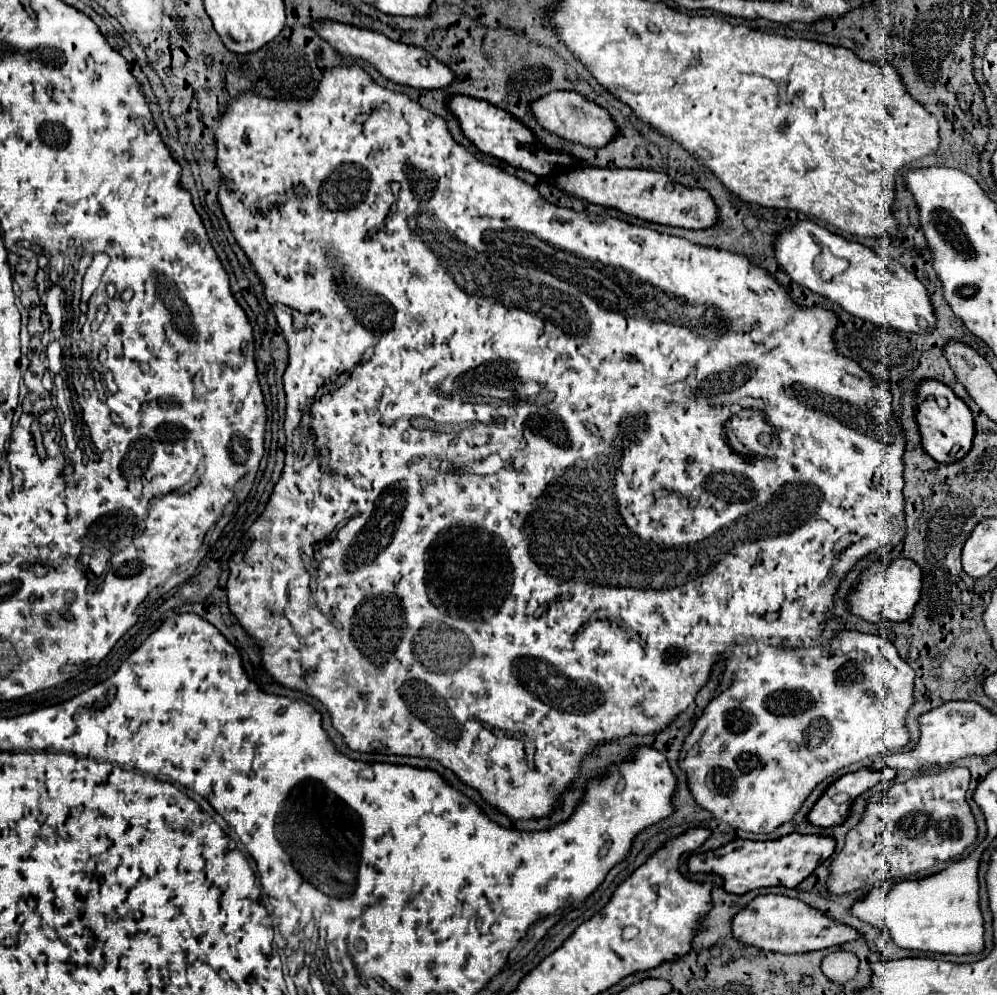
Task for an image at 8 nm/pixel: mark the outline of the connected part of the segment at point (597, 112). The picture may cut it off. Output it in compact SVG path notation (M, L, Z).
M552 92L546 94L544 98L532 102L532 112L536 114L536 120L550 130L552 134L558 134L570 142L578 142L590 148L600 148L606 146L608 142L612 142L616 138L616 124L612 120L612 116L600 108L598 104L594 104L592 100L584 98L578 92Z

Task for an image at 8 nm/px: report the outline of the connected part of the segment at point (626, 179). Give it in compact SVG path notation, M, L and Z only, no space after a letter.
M578 166L570 172L556 174L550 178L558 188L568 194L580 196L592 204L610 206L624 214L634 214L648 222L694 228L704 230L716 226L718 222L718 206L706 190L690 190L670 176L654 172L654 170L630 170L630 168L590 168Z

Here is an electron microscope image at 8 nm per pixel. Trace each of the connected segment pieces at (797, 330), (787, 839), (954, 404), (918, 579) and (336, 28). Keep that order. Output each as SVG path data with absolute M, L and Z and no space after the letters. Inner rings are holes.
M352 64L352 66L334 66L334 68L328 68L328 70L324 70L324 72L322 72L322 78L320 78L320 82L318 82L318 88L316 88L316 92L314 92L314 94L312 94L312 96L310 96L310 98L304 98L304 100L276 100L276 98L266 98L266 96L262 96L262 94L256 94L256 92L252 92L252 90L250 90L250 92L244 92L244 94L238 94L238 96L236 96L236 98L232 98L232 100L230 100L230 102L228 102L228 104L226 104L226 108L224 108L224 112L222 112L222 114L220 114L220 118L216 118L216 130L214 130L214 140L216 140L216 168L218 168L218 170L220 170L220 174L222 174L222 182L220 182L220 188L218 188L218 204L220 204L220 208L222 208L222 212L224 212L224 216L226 216L226 220L228 220L228 226L230 226L230 230L232 230L232 234L234 234L234 238L236 238L236 242L238 242L238 244L240 244L240 248L242 248L242 250L244 250L244 254L246 254L246 258L248 258L248 262L250 262L250 266L252 266L252 268L254 268L254 272L256 272L256 274L258 274L258 278L260 278L260 280L262 280L262 284L264 284L264 298L266 298L266 302L268 302L268 304L270 304L270 306L272 306L272 308L274 308L274 306L278 306L278 304L282 304L282 306L288 306L288 308L292 308L292 310L296 310L296 312L300 312L300 314L304 314L304 316L308 316L308 322L306 322L306 324L304 324L304 326L302 326L302 328L300 328L300 330L294 330L294 326L292 326L292 322L290 322L290 320L288 320L288 322L282 322L282 320L280 320L280 330L282 330L282 334L284 334L284 338L286 338L286 344L288 344L288 366L286 366L286 372L284 372L284 378L282 378L282 380L284 380L284 392L286 392L286 418L284 418L284 432L286 432L286 450L284 450L284 452L286 452L286 460L284 460L284 470L282 470L282 474L280 474L280 480L278 480L278 482L276 482L276 486L274 486L274 490L272 490L272 496L270 496L270 500L268 500L268 504L266 504L266 508L264 508L264 512L262 512L262 514L260 514L260 516L258 516L258 518L256 518L256 522L254 522L254 524L252 524L252 526L250 526L250 528L248 528L248 534L246 534L246 536L244 536L244 540L242 540L242 546L239 546L239 547L238 547L238 548L237 548L237 549L236 549L236 551L234 551L234 553L233 553L233 555L232 555L232 557L231 557L231 558L230 558L230 560L229 560L229 562L228 562L228 566L230 566L230 578L228 578L228 584L226 584L226 594L228 594L228 608L230 608L230 612L232 612L232 614L234 614L234 616L236 616L236 620L238 620L238 624L240 624L240 626L242 626L242 628L244 628L244 632L246 632L246 634L248 634L248 636L250 636L250 638L252 638L252 640L254 640L254 642L256 642L256 644L258 644L258 646L260 646L260 662L262 662L262 668L264 668L264 670L266 670L266 672L268 672L268 674L270 674L270 676L272 676L272 680L274 680L274 682L278 682L278 684L282 684L282 686L286 686L286 688L292 688L292 690L302 690L302 692L306 692L306 694L310 694L310 696L314 696L314 698L316 698L316 700L320 700L320 704L324 704L324 706L326 706L326 710L328 710L328 712L330 712L330 718L332 718L332 726L334 726L334 728L336 728L336 730L338 730L338 732L340 732L340 736L342 736L342 738L344 738L344 744L346 744L346 746L348 746L348 748L350 748L350 750L356 750L356 752L380 752L380 754L398 754L398 756L416 756L416 758L428 758L428 760L436 760L436 762L438 762L438 764L442 764L442 766L444 766L444 768L448 768L448 770L452 770L452 772L454 772L454 774L456 774L456 776L458 776L458 778L460 778L460 782L464 782L464 784L468 784L468 786L472 786L472 788L476 788L476 790L478 790L478 792L480 792L480 796L482 796L482 798L484 798L484 800L486 800L486 802L488 802L488 804L490 804L490 806L492 806L492 808L496 808L496 810L500 810L500 812L502 812L502 814L506 814L506 816L510 816L510 818L514 818L514 820L530 820L530 818L544 818L544 816L548 816L548 814L550 814L550 812L552 812L552 810L554 810L554 808L558 808L558 806L560 806L560 800L556 800L556 798L558 798L558 796L560 796L560 794L562 794L562 792L564 792L564 790L566 790L566 788L568 788L568 786L570 786L570 784L572 784L572 780L574 780L574 778L576 778L576 776L578 776L578 772L580 772L580 764L582 764L582 760L584 760L584 756L586 756L586 754L590 754L590 752L592 752L592 750L594 750L594 748L596 748L596 746L598 746L598 744L602 744L602 742L610 742L610 740L618 740L618 738L624 738L624 736L630 736L630 734L638 734L638 736L646 736L646 734L656 734L656 732L660 732L660 730L664 730L664 728L668 728L668 726L670 726L670 724L672 724L672 722L674 722L674 718L676 718L676 716L678 716L678 714L682 714L682 712L684 712L684 710L686 710L686 708L688 708L688 704L690 704L690 702L692 702L692 700L694 700L694 698L696 698L696 694L698 694L698 690L700 690L700 688L702 688L702 686L704 686L704 684L706 684L706 682L708 682L708 678L710 678L710 670L712 670L712 666L714 666L714 664L716 664L716 662L718 662L718 660L720 660L720 656L724 656L724 654L730 654L730 652L734 652L734 646L736 646L736 644L740 644L740 642L742 642L742 640L746 640L746 638L756 638L756 640L772 640L772 642L776 642L776 644L786 644L786 646L788 646L788 644L790 644L790 648L794 648L794 646L806 646L806 644L810 644L810 642L814 642L814 640L818 640L818 638L820 638L820 634L822 634L822 628L824 628L824 624L826 624L826 620L828 620L828 618L830 618L830 616L832 616L832 612L830 612L830 610L832 610L832 608L834 608L834 594L836 594L836 590L838 590L838 584L840 584L840 580L842 580L842 578L844 578L844 576L846 576L846 574L848 574L848 572L850 572L850 568L852 568L852 566L854 566L854 564L856 564L856 562L858 562L858 560L860 560L860 558L864 558L864 556L866 556L866 554L870 554L870 552L874 552L874 550L878 550L878 534L880 534L880 528L882 528L882 524L890 524L890 522L888 522L888 516L892 516L892 506L890 506L890 502L892 502L892 500L898 500L898 502L900 502L900 508L902 508L902 502L904 502L904 494L902 494L902 488L904 488L904 478L902 478L902 474L904 474L904 460L902 460L902 452L904 452L904 448L906 448L906 438L904 438L904 428L902 428L902 426L900 426L900 422L898 422L898 420L896 420L896 416L894 416L894 408L892 408L892 392L890 392L890 382L888 382L888 380L882 380L882 382L880 382L880 384L876 384L876 380L874 380L874 378L872 378L872 374L870 374L870 372L866 372L866 370L864 370L864 368L862 368L862 366L860 366L860 364L858 364L858 362L854 362L854 360L850 360L850 358L844 358L844 356L842 356L842 354L838 354L838 352L836 352L836 348L834 348L834 338L832 338L832 334L834 334L834 330L836 330L836 326L838 326L838 322L840 322L840 318L838 318L838 316L836 316L836 314L834 314L834 312L832 312L832 310L828 310L828 308L824 308L824 306L810 306L810 308L808 308L808 306L800 306L800 304L798 304L798 302L796 302L796 300L792 300L792 298L790 298L790 294L788 294L788 290L786 290L786 288L784 288L784 286L782 286L782 284L780 284L780 282L778 282L778 280L776 280L776 278L774 278L774 276L772 276L772 274L770 274L770 272L768 272L768 270L764 270L764 268L760 268L760 266L756 266L756 264L752 264L752 262L750 262L750 260L748 260L748 258L746 258L746 256L742 256L742 254L732 254L732 252L728 252L728 250L722 250L722 248L704 248L704 246L700 246L700 244L694 244L694 242L690 242L690 240L686 240L686 238L678 238L678 236L670 236L670 234L660 234L660 232L656 232L656 230L652 230L652 228L644 228L644 226L634 226L634 224L628 224L628 222L624 222L624 220L618 220L618 218L614 218L614 216L610 216L610 218L608 218L608 220L606 220L606 218L602 218L602 216L590 216L590 214L586 214L586 212L574 212L574 210L568 210L568 208L556 208L556 206L552 206L552 204L550 204L550 202L548 202L548 200L544 200L544 198L542 198L542 196L540 196L540 192L538 192L538 190L536 190L536 188L534 188L534 186L530 186L530 184L526 184L526 182L524 182L524 180L520 180L520 178L518 178L518 176L514 176L514 174L510 174L510 172L506 172L506 170L500 170L500 168L496 168L496 166L490 166L490 164L484 164L484 162L482 162L482 160L478 160L478 158L474 158L474 156L472 156L472 152L470 152L470 150L466 150L466 148L464 148L464 146L462 146L462 144L458 144L458 142L456 142L456 140L454 140L454 138L452 138L452 134L450 134L450 132L448 132L448 126L446 126L446 120L444 120L444 118L442 118L442 116L438 116L438 114L434 114L434 112L430 112L430 110L426 110L426 108L422 108L422 106L420 106L420 104L418 104L418 102L414 102L414 100L410 100L410 98L408 98L408 96L404 96L404 94L400 94L400 92L392 92L392 90L388 90L388 88L382 88L382 86L378 86L378 84L376 84L376 82L374 82L374 80L372 80L372 78L370 78L370 76L368 76L368 72L366 72L366 70L362 70L362 68L360 68L360 66L358 66L358 64ZM344 372L350 372L350 374L348 374L348 378L346 378L346 382L344 382L344 386L340 386L340 388L336 388L336 390L334 390L334 392L330 392L330 394L324 394L324 396L322 396L322 398L316 398L316 394L318 394L318 390L320 390L320 388L322 388L322 386L328 386L328 384L332 384L332 382L336 382L336 380L338 380L338 376L340 376L340 374L344 374ZM748 396L750 396L750 398L754 398L754 400L760 400L760 402L762 402L762 412L764 412L764 416L766 416L766 420L768 420L768 424L770 424L770 426L774 426L774 428L776 428L776 432L784 432L784 434L780 434L780 452L778 452L778 454L776 454L776 456L774 456L774 458L768 458L768 460L756 460L756 458L746 458L746 456L740 456L740 454L738 454L738 452L734 452L734 450L732 450L732 448L730 448L730 446L728 446L728 440L726 440L726 432L724 432L724 424L726 424L726 420L728 420L728 418L732 418L732 416L734 416L734 414L736 414L736 412L740 412L740 402L738 402L738 400L742 400L742 398L748 398ZM310 404L312 404L312 422L310 422L310 430L312 430L312 434L310 434L310 436L312 436L312 440L314 440L314 442L312 442L312 444L314 444L314 448L316 448L316 450L318 450L318 448L322 448L322 446L328 446L328 450L330 450L330 458L328 458L328 466L322 466L322 464L320 464L320 462L318 462L318 460L316 460L316 458L308 458L308 460L306 460L306 458L304 458L304 454L306 454L306 436L304 436L304 440L302 440L302 444L300 444L300 446L298 446L298 450L296 450L296 430L298 430L298 428L296 428L296 424L298 424L298 422L300 422L300 420L302 420L302 414L304 414L304 408L306 408L306 406L310 406ZM488 454L498 454L498 456L500 456L500 458L502 458L502 460L504 460L504 462L510 462L510 464L514 464L514 468L508 468L508 474L504 474L504 470L500 470L500 472L496 472L496 474L476 474L476 472L474 472L474 464L476 464L476 460L484 460L484 458L486 458L486 456L488 456ZM866 500L868 500L868 502L870 502L870 508L864 508L864 502L866 502ZM846 532L858 532L858 534L862 534L862 536L866 536L866 538L864 538L864 540L860 540L860 542L856 542L856 544L852 544L852 546L848 546L848 548L846 548L846 550L842 550L842 552L840 552L840 554L834 554L834 544L836 544L836 542L838 542L838 538L840 538L840 536L844 536L844 534L846 534ZM430 622L432 622L432 624L442 624L442 626L448 626L448 628L452 628L452 630L422 630L422 628L424 628L424 626L426 626L426 624L430 624ZM512 732L524 732L524 734L528 734L528 736L532 736L532 738L534 738L534 740L536 740L536 744L538 744L538 750L536 750L536 754L538 754L538 762L536 762L536 770L532 770L532 766L530 766L530 764L526 764L526 750L524 750L524 742L520 742L520 740L518 740L518 738L514 738L514 734L512 734Z
M788 834L778 840L754 842L754 840L734 840L722 848L706 852L704 856L690 856L690 872L714 872L724 878L724 890L732 894L746 894L758 888L784 886L796 888L806 880L824 860L834 852L836 840L832 836L810 836L810 834Z
M922 382L918 386L918 414L916 414L922 446L936 462L958 462L962 460L974 440L974 416L964 400L960 400L948 386L942 382Z
M894 560L890 562L888 570L886 570L886 580L882 576L878 576L878 566L880 564L872 564L858 580L856 590L848 596L848 608L852 614L868 620L868 622L882 622L892 620L892 622L904 622L908 618L912 618L916 604L920 602L920 590L922 590L922 568L912 562L912 560ZM878 590L878 594L876 594Z
M312 22L312 28L336 52L374 64L380 74L384 74L388 80L392 80L396 84L406 84L406 86L422 88L422 90L442 90L442 88L448 88L456 80L456 74L446 64L442 64L432 54L428 54L426 50L416 48L416 46L408 46L402 42L394 42L380 32L362 30L356 26L344 26L344 24L336 24L336 22Z

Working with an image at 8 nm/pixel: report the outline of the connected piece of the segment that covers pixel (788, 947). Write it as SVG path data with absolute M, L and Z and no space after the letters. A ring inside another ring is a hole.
M756 896L744 912L734 916L732 922L734 928L734 938L740 942L748 942L752 946L760 946L762 950L772 950L772 952L814 952L814 950L824 950L832 946L842 946L846 942L858 940L862 934L856 932L852 926L842 924L820 910L804 904L802 900L788 898L788 896Z

